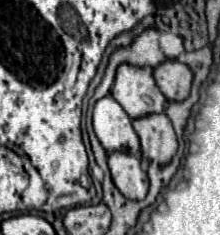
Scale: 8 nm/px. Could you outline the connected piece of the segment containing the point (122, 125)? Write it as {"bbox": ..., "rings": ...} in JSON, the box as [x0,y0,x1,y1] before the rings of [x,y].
{"bbox":[93,95,141,157],"rings":[[[105,95],[95,103],[93,129],[107,153],[129,151],[135,157],[141,157],[139,137],[135,135],[131,119],[111,95]]]}

